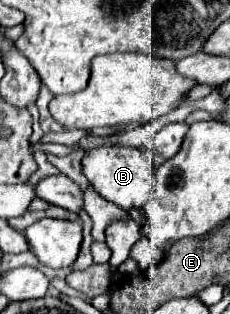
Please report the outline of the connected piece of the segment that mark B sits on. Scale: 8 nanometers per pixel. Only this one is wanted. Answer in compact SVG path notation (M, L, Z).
M103 146L85 152L81 170L89 180L89 186L105 200L117 204L123 210L141 208L155 190L155 168L137 148L125 146Z

